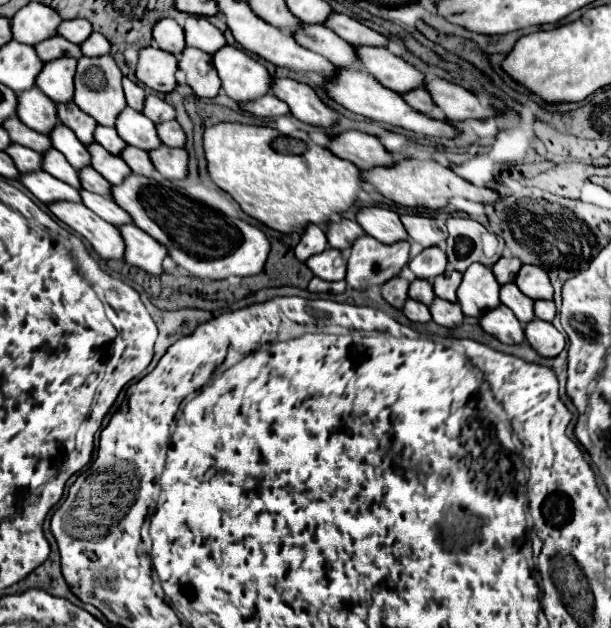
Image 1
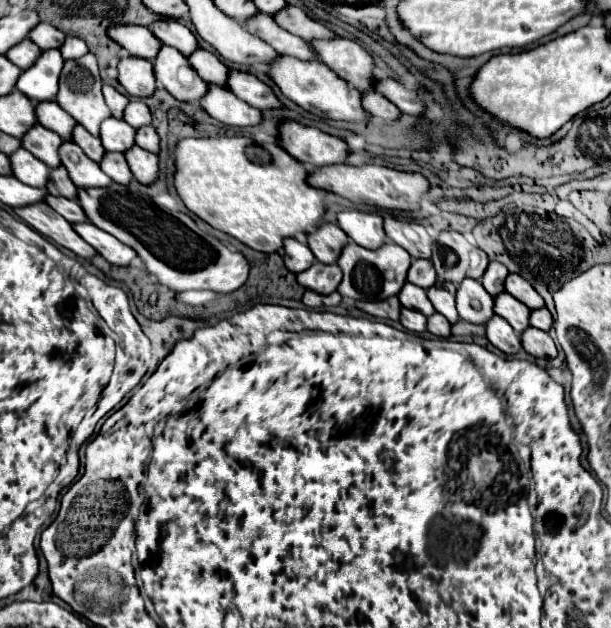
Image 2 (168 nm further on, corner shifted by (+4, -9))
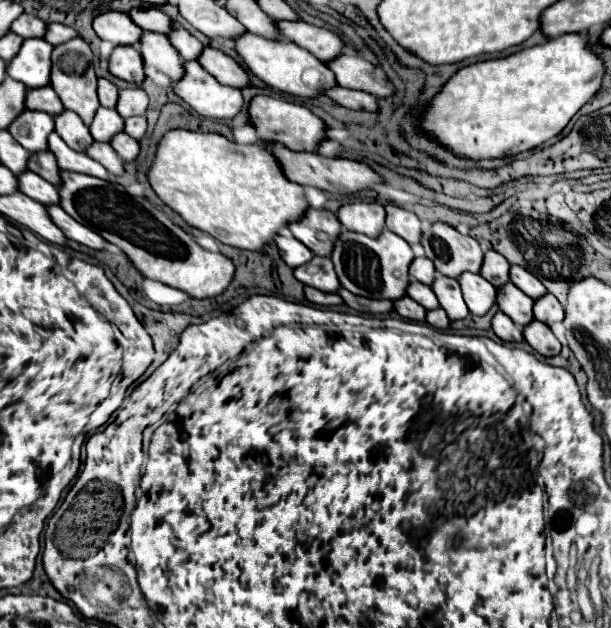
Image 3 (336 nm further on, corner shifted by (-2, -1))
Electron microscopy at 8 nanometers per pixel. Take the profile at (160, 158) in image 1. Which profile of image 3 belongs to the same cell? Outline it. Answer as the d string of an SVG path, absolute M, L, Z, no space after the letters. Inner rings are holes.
M120 132L118 136L114 136L114 142L110 142L114 146L114 150L120 154L120 158L124 162L132 162L138 158L140 154L140 144L138 140L134 140L132 136L128 136L126 132Z

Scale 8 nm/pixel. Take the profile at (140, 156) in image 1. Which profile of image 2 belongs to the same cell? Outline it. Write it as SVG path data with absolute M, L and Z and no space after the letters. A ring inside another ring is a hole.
M106 152L104 160L98 166L116 184L124 184L126 186L132 180L132 172L130 172L130 168L128 168L128 164L124 160L124 154L120 154L120 152Z

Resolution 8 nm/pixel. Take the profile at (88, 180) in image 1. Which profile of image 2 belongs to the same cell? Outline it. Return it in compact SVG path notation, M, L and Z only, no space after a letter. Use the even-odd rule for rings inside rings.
M64 166L60 168L52 168L52 180L48 180L46 190L52 196L62 196L62 198L72 198L76 200L76 186L74 182L68 178L68 172Z

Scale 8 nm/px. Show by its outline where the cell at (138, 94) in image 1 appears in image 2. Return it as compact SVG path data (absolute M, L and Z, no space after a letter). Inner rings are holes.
M108 84L102 86L102 94L104 94L104 100L106 100L106 104L108 104L112 116L114 116L114 118L122 118L124 106L128 104L128 98L126 98L124 94L116 92L116 90L114 90L112 86L108 86Z

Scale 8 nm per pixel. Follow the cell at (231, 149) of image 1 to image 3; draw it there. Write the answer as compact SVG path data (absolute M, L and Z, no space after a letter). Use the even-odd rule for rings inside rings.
M170 130L160 140L156 162L148 172L148 180L154 192L190 226L210 232L220 242L244 250L262 250L266 244L272 244L280 228L290 222L302 220L308 210L303 186L290 182L284 176L278 158L268 148L264 148L262 144L236 144L226 136L214 132L202 134L190 130Z

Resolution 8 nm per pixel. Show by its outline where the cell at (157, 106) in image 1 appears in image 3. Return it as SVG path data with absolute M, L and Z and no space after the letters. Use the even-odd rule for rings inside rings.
M130 88L130 90L122 90L116 110L122 118L130 118L130 116L142 116L146 114L148 108L148 96L144 90L140 88Z

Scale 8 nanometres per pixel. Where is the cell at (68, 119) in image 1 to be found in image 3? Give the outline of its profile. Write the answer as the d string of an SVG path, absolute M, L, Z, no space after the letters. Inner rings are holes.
M44 86L44 88L38 88L38 90L36 88L28 90L26 108L28 110L40 110L40 112L46 112L50 116L58 116L64 110L62 102L58 100L52 86Z

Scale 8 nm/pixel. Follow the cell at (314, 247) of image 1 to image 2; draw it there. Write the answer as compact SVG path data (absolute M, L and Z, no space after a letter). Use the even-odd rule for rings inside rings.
M294 238L284 240L284 252L286 252L284 264L286 264L286 268L288 268L290 272L294 272L294 274L304 272L306 268L310 268L310 266L316 262L312 250L310 250L304 242L298 242L298 240L294 240Z

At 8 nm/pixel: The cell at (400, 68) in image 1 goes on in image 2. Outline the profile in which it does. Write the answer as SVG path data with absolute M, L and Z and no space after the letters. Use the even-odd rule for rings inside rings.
M332 38L332 40L314 40L314 42L308 42L312 44L312 50L318 54L318 58L328 66L332 68L342 80L346 80L348 84L352 84L358 92L368 92L372 90L372 66L374 66L374 60L372 56L360 46L356 44L354 40L346 40L346 38Z

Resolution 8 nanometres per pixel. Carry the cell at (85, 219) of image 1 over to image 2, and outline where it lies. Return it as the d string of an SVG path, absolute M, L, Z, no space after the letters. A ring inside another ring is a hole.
M44 202L40 204L32 204L28 208L14 208L14 214L26 222L28 226L32 226L36 232L40 232L44 238L48 238L50 242L54 242L56 246L68 248L70 252L74 252L80 258L90 258L96 254L96 250L86 244L70 226L70 222L66 222L62 216L58 216L56 212L52 212L52 208Z

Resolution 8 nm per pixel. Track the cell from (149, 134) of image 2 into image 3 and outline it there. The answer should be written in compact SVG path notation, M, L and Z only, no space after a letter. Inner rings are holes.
M134 116L134 118L128 118L128 120L126 120L126 128L124 128L124 132L130 134L132 138L142 140L144 134L146 134L146 130L148 130L146 116Z

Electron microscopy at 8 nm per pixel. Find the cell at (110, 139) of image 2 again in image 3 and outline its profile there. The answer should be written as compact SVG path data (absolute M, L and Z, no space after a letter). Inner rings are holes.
M98 108L94 122L90 124L90 134L96 142L110 142L118 132L124 130L124 118L110 108Z

